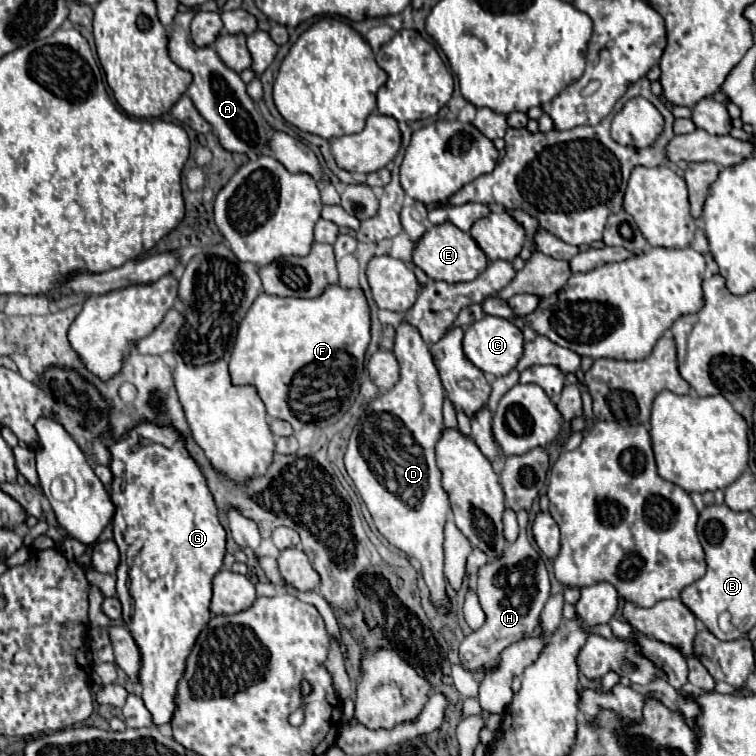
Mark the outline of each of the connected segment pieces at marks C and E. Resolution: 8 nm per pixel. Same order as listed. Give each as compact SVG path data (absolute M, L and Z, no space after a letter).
M483 316L481 320L473 322L467 330L465 330L465 340L463 340L463 348L467 358L485 374L491 376L505 376L509 374L519 358L523 356L523 334L521 330L505 318L497 318L497 316Z
M445 222L439 226L431 226L421 242L415 246L413 262L431 278L431 280L445 280L445 282L467 282L475 280L489 264L485 252L477 246L477 242L455 224Z

